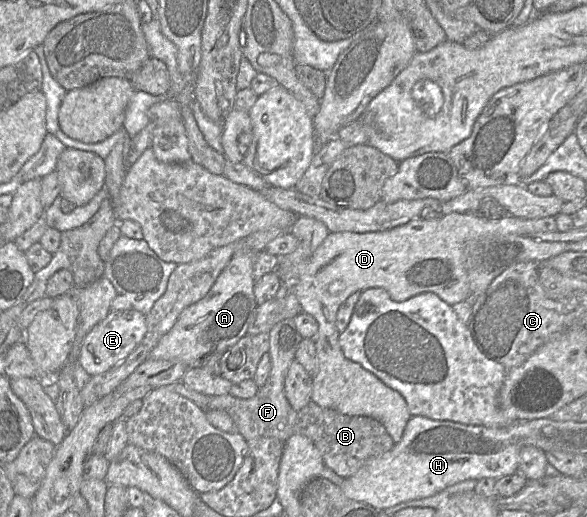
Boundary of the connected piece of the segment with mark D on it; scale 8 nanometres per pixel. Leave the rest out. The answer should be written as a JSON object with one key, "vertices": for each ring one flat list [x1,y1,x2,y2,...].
{"vertices":[[452,212,439,217,419,217,385,231,366,233,330,232,301,268,295,293,303,313,313,316,318,330,313,339,317,371,312,377,311,402,346,415,366,416,379,421,394,443,403,436,411,418,407,403,397,391,386,386,360,364,347,359,339,345,336,326,339,307,355,292,383,288,397,302,421,293,434,293,450,306,471,301,464,248,466,243,486,235,531,236,557,231,555,217,523,219,513,215,488,219,472,213]]}

